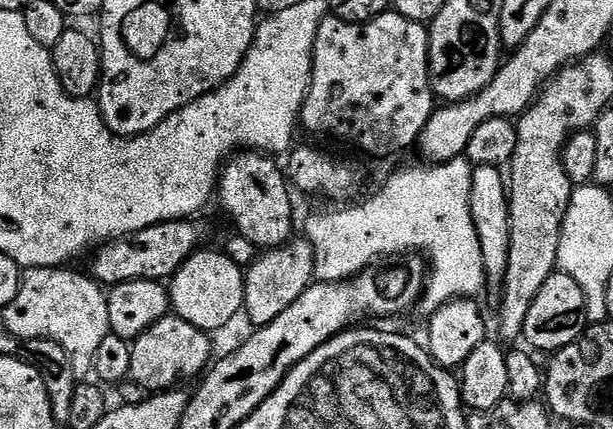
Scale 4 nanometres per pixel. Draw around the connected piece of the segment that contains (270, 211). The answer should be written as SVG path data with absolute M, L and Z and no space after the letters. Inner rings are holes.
M241 152L236 155L222 169L221 181L219 183L219 202L221 206L229 213L231 221L237 225L236 233L240 237L251 240L262 251L268 252L277 250L281 246L286 246L294 237L293 231L293 198L289 195L291 191L291 182L287 177L286 171L276 166L274 159L270 155L260 152Z

